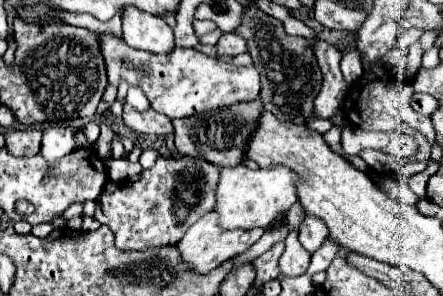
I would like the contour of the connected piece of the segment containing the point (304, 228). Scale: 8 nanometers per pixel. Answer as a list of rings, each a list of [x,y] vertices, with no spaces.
[[[304,212],[304,220],[298,228],[298,240],[310,254],[314,254],[322,246],[322,242],[326,240],[326,234],[328,234],[326,224],[316,216]]]

